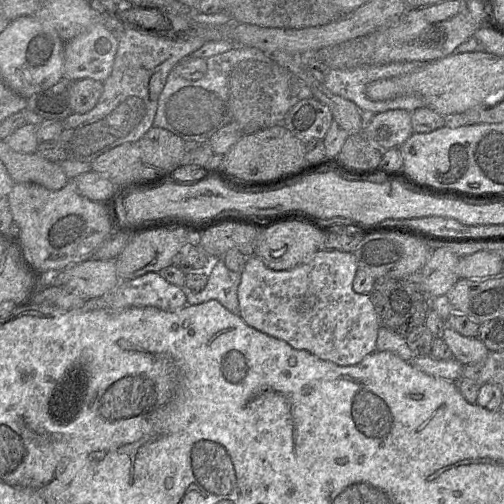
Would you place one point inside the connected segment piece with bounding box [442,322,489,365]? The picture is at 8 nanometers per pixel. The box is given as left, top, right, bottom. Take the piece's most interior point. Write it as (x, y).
(466, 350)

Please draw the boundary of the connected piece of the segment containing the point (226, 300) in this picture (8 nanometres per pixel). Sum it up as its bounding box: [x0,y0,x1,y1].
[186,259,241,314]

